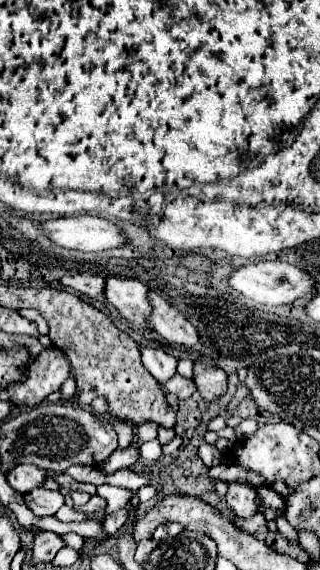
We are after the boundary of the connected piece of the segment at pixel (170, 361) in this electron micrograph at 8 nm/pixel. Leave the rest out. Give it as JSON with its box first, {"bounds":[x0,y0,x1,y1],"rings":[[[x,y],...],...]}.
{"bounds":[142,349,176,385],"rings":[[[142,349],[142,363],[146,367],[146,371],[162,385],[168,379],[172,379],[176,375],[176,357],[164,353],[162,349]]]}

